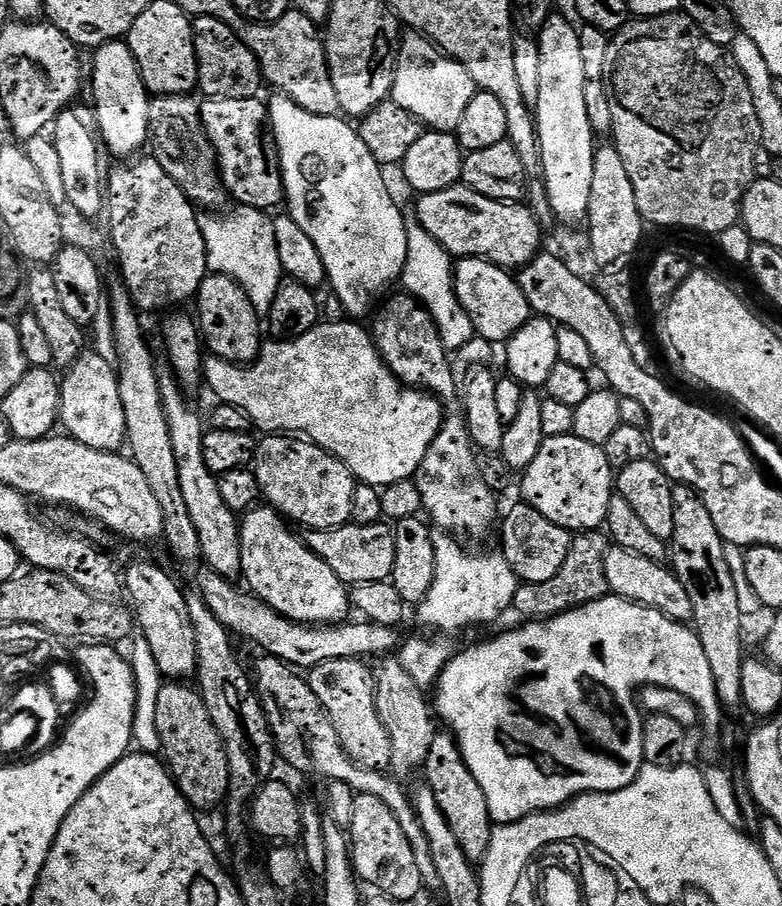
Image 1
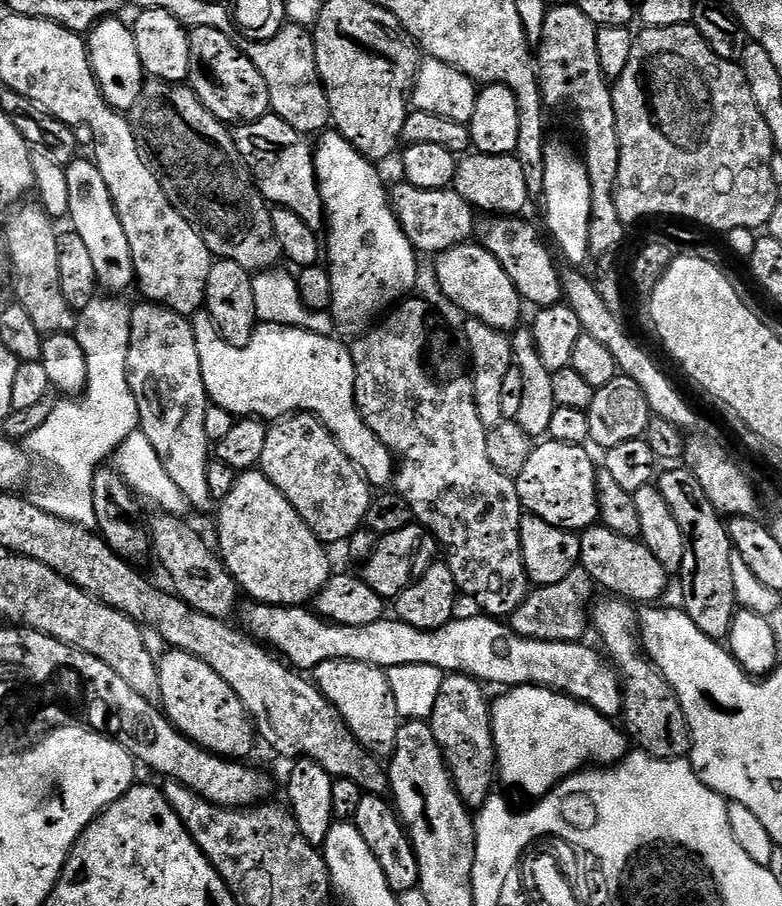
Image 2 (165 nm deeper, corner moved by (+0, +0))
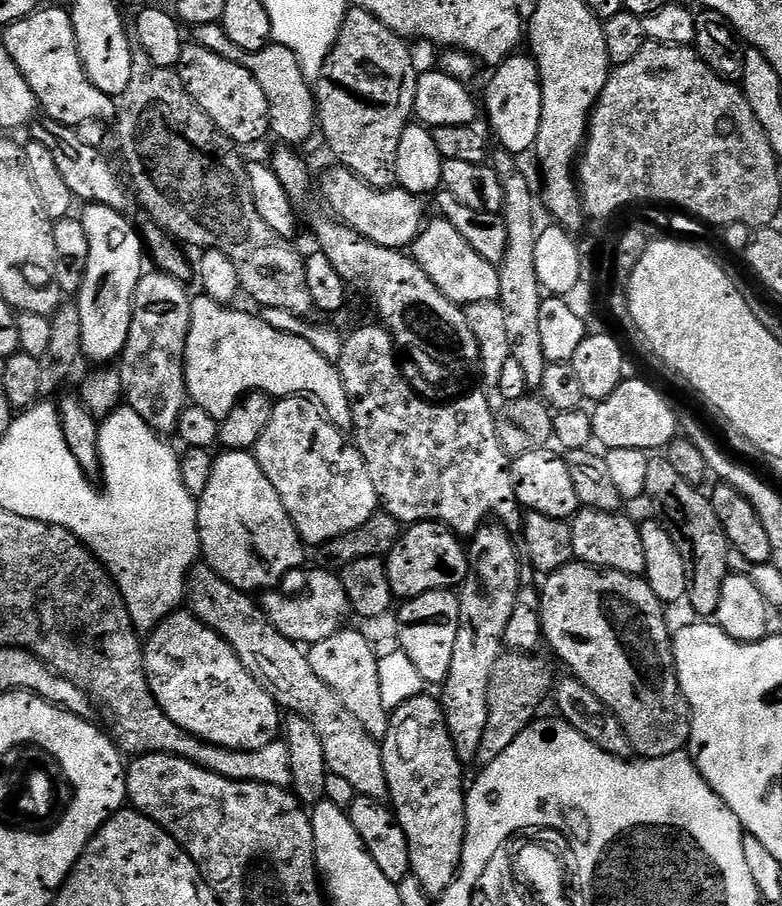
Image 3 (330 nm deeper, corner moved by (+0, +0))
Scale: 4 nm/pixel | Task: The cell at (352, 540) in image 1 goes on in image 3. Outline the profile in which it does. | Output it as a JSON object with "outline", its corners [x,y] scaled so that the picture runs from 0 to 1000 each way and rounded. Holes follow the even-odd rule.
{"outline":[[[555,574],[523,578],[512,588],[512,597],[494,615],[499,651],[508,663],[535,660],[550,651],[583,651],[598,637],[601,615],[595,597],[577,583]]]}

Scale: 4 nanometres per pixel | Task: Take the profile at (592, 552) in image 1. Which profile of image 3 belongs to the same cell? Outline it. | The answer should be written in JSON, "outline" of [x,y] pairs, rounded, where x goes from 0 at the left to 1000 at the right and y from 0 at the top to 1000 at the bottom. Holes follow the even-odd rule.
{"outline":[[[650,717],[639,723],[637,731],[632,731],[632,740],[627,740],[621,810],[616,810],[616,823],[611,823],[607,842],[618,845],[632,841],[632,837],[637,837],[637,832],[643,832],[645,829],[647,829],[647,823],[652,823],[652,819],[657,819],[657,815],[662,815],[662,810],[668,810],[668,806],[673,806],[676,799],[687,794],[688,787],[685,787],[685,780],[688,780],[699,768],[702,772],[707,759],[708,745],[706,746],[706,737],[691,725],[691,722],[666,722]]]}

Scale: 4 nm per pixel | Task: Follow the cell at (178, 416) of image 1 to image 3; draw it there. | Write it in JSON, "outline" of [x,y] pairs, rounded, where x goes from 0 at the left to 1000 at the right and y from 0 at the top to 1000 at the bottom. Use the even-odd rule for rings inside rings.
{"outline":[[[185,299],[171,325],[166,369],[151,394],[157,440],[201,479],[224,478],[228,461],[233,461],[233,453],[243,445],[235,416],[235,392],[246,331],[235,318],[239,317],[231,310],[210,300]]]}

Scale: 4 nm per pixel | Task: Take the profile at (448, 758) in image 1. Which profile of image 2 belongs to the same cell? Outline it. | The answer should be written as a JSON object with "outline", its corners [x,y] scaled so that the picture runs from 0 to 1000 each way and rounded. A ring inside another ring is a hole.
{"outline":[[[592,744],[569,745],[550,791],[555,819],[560,819],[560,823],[565,828],[565,837],[569,845],[573,847],[578,868],[586,876],[586,881],[600,894],[614,893],[624,884],[624,880],[630,877],[629,861],[632,865],[632,853],[636,851],[634,825],[632,823],[627,798],[627,773],[625,769],[619,769],[618,762],[620,763],[615,752],[605,751],[601,746]]]}

